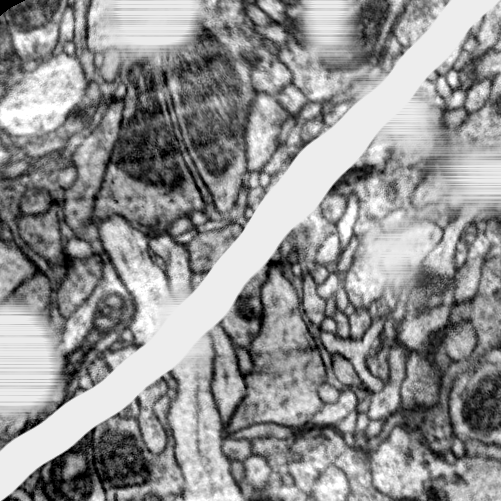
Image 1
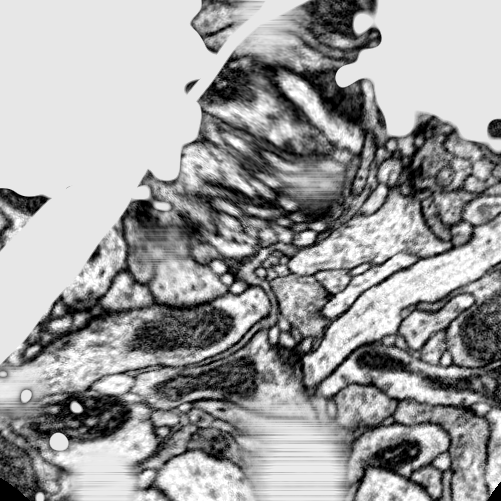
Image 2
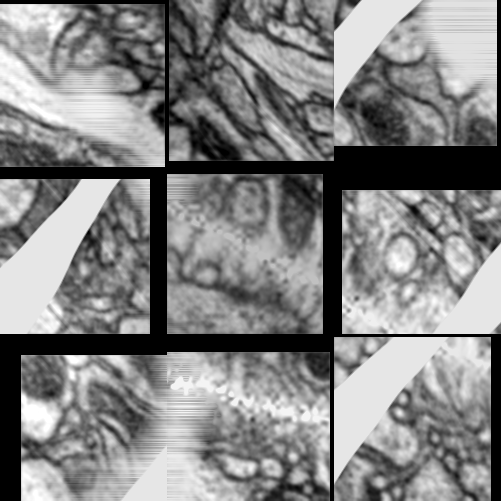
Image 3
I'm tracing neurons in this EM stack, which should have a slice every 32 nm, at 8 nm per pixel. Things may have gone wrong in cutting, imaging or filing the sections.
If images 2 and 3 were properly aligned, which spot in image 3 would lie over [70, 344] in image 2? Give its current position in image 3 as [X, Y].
[236, 302]

